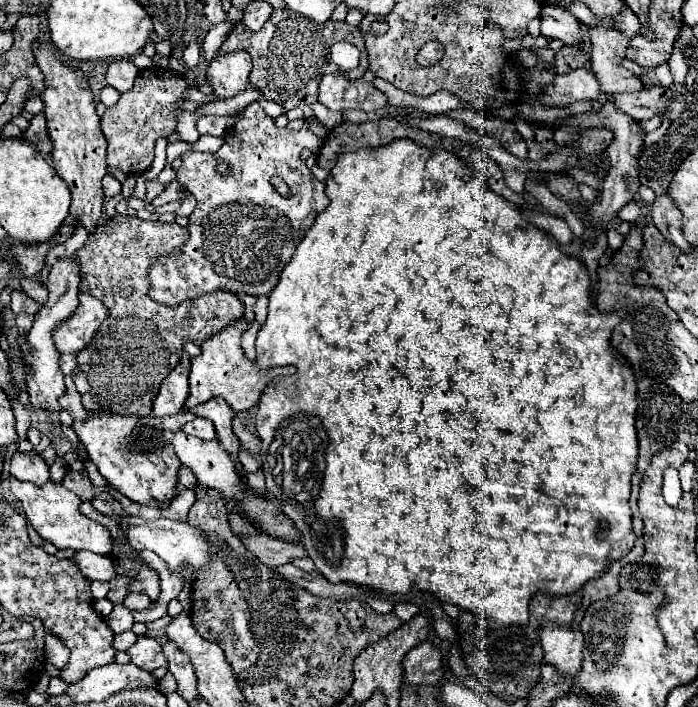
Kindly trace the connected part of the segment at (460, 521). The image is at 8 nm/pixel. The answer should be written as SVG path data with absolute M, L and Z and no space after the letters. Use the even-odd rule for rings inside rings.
M394 140L388 146L374 148L374 150L356 150L354 154L340 154L336 166L330 170L330 178L326 180L326 196L330 196L330 206L322 210L312 228L306 232L304 240L298 244L292 260L280 274L278 286L268 294L268 318L258 332L256 338L256 364L262 368L268 366L298 366L298 372L288 378L276 378L270 386L266 386L264 394L258 402L256 414L256 432L262 440L262 470L266 476L268 492L282 502L282 512L286 518L292 520L296 530L300 532L300 544L316 564L316 570L330 582L330 584L358 584L366 590L374 590L378 596L394 596L394 594L408 594L412 590L430 592L440 602L450 602L460 606L462 610L474 612L476 616L488 622L488 630L498 630L502 626L512 624L526 624L528 618L528 602L534 594L546 592L546 596L568 596L578 592L588 580L598 578L614 560L628 554L636 542L636 534L632 532L632 510L628 506L630 498L630 478L636 470L638 459L638 438L634 428L634 414L636 414L636 388L634 376L630 376L630 368L622 364L620 354L610 346L610 332L616 324L622 322L622 312L602 314L594 300L590 298L590 276L584 264L572 256L560 252L556 240L550 240L548 234L538 230L532 223L526 222L522 210L506 204L500 196L484 196L484 178L476 174L472 168L466 168L458 156L450 156L450 152L442 150L426 150L412 140ZM556 582L556 590L548 590L548 584Z

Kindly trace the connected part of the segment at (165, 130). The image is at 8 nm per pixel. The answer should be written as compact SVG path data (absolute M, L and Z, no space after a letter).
M150 68L150 70L142 70L138 72L136 80L134 80L134 88L130 92L120 94L120 100L112 106L106 108L104 116L102 116L102 134L108 142L108 152L106 152L106 162L112 168L120 168L126 174L142 174L150 168L152 160L154 160L154 144L160 136L168 136L174 132L176 126L176 114L170 112L170 104L172 102L182 102L186 98L186 82L182 80L182 76L178 78L172 70L164 70L164 68Z

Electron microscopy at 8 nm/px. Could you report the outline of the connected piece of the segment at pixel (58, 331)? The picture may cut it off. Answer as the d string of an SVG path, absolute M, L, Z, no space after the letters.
M80 292L78 300L80 304L74 314L52 330L52 342L60 354L80 352L80 348L94 338L98 324L106 318L106 308L94 296Z

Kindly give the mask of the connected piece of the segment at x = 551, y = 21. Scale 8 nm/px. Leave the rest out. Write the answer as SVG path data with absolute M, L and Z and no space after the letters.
M542 4L540 10L540 34L546 38L562 40L564 44L580 44L582 42L582 30L578 20L564 8Z

